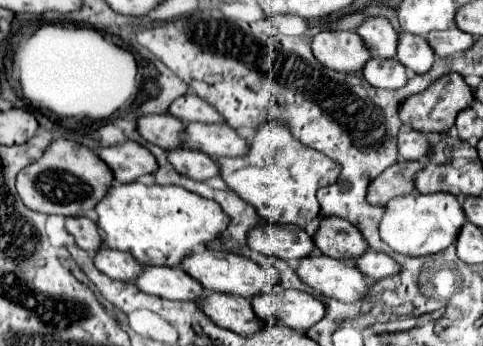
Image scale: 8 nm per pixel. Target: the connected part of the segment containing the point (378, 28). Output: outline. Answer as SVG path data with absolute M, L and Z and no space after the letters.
M368 17L356 29L356 33L364 39L372 57L394 57L398 33L390 25L386 17Z

